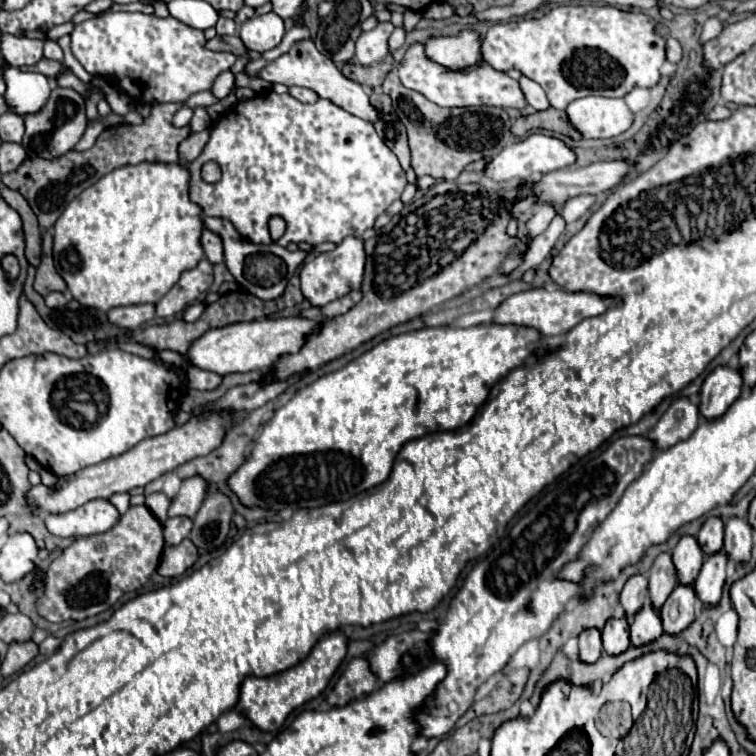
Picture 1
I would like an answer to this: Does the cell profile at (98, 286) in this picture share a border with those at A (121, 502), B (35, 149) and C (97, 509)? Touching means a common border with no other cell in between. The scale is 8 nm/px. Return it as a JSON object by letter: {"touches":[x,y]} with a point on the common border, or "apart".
{"A":"apart","B":"apart","C":"apart"}

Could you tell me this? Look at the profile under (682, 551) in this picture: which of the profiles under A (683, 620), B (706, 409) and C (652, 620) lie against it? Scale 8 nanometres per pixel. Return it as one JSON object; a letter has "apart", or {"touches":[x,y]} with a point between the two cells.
{"A":{"touches":[685,584]},"B":"apart","C":"apart"}

